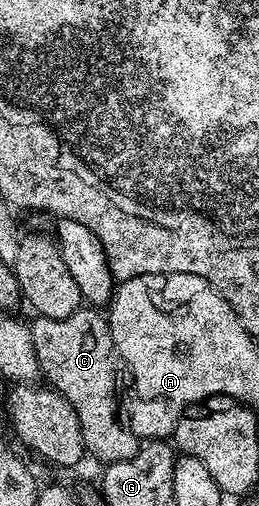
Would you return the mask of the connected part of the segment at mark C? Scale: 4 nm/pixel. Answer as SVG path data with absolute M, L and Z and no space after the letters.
M80 308L72 316L67 318L43 318L41 316L35 317L33 321L29 323L30 335L32 336L32 344L34 345L34 355L38 361L41 373L46 374L45 381L52 384L53 389L57 390L59 394L63 394L68 400L68 404L72 404L72 408L76 412L76 420L80 420L80 432L82 433L82 439L86 445L86 454L89 457L99 458L102 464L109 464L112 462L119 462L120 460L128 460L132 456L136 456L138 451L140 440L134 435L134 431L130 429L129 425L118 415L118 366L120 370L120 359L118 357L118 349L114 347L114 341L110 335L110 324L105 317L102 318L97 309L94 308Z

